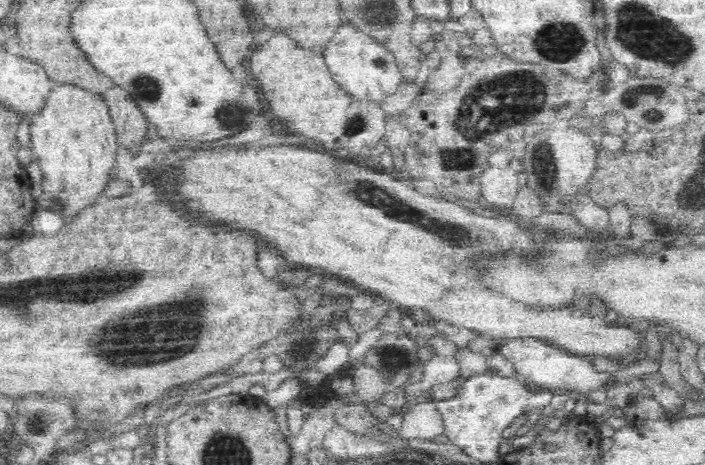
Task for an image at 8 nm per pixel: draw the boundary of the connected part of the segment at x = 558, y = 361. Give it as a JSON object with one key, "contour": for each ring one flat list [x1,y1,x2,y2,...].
{"contour":[[514,338,511,339,510,342,502,345,501,349,499,350,506,359,512,361,514,364,514,368,516,368,516,372,520,374,520,376,524,376,526,378,526,382,530,387,534,387,535,389,548,389,548,390,555,390,555,389,565,389,566,391,578,393,580,395,585,396,581,398,577,402,576,410,574,411,575,415,586,415,587,413,587,403,588,403,588,396,597,389,608,388,612,385,608,386,608,383,616,383,612,382,609,379,609,374,606,372,598,372,595,369,593,364,590,362,586,362,586,360,582,360,582,356,578,355,570,355,568,352,561,350,559,347,555,347,549,345,548,343,544,342,544,340,536,340,536,338]]}

